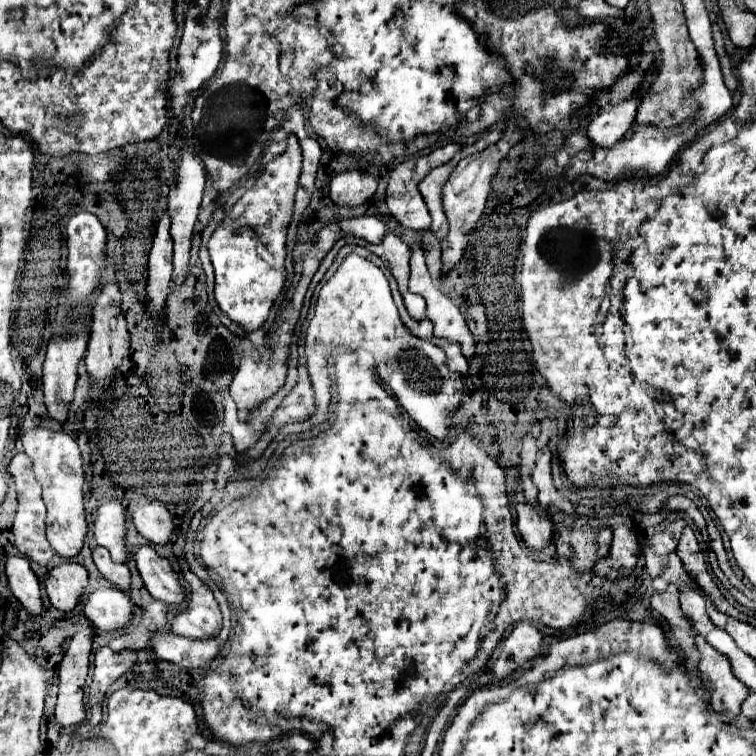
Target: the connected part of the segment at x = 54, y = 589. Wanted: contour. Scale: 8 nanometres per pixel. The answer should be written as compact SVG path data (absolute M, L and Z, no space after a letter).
M64 561L52 567L44 577L46 593L52 605L60 611L72 611L88 585L88 573L82 565Z

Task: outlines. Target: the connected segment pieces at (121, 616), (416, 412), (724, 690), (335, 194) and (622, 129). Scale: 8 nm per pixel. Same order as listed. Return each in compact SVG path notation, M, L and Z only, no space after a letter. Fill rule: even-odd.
M94 589L82 597L84 615L102 631L114 631L130 623L132 603L120 589Z
M350 253L340 263L338 271L324 283L318 295L314 319L306 329L306 359L310 381L316 399L316 413L306 423L320 423L328 415L330 387L328 375L320 375L326 357L336 345L344 345L352 351L366 349L376 361L376 371L380 381L390 389L398 403L408 411L408 415L432 437L444 439L446 429L452 425L450 413L460 405L462 395L462 377L448 369L446 355L440 347L414 337L400 319L400 313L394 305L390 289L386 289L388 279L378 265L370 259Z
M694 631L696 649L700 651L698 669L704 673L706 681L710 683L710 703L714 711L726 713L730 717L736 717L740 713L740 705L744 697L748 697L748 689L732 675L730 663L724 655L720 655L712 645L706 643L706 639Z
M342 171L334 175L330 183L330 197L342 207L354 207L366 203L378 187L378 179L368 171Z
M632 95L620 103L614 103L610 111L596 115L586 129L588 137L598 147L612 147L614 143L618 143L634 123L638 103L640 103L640 95Z

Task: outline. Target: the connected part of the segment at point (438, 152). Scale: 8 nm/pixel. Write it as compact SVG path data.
M450 143L450 145L444 145L444 147L438 147L434 149L430 155L420 155L416 159L408 159L408 161L402 161L400 165L396 165L390 173L390 181L388 181L388 189L386 189L386 205L392 213L392 217L404 225L404 227L410 227L410 229L416 229L416 231L422 231L422 229L430 229L430 213L424 205L424 199L422 195L418 193L418 181L432 169L432 167L438 167L438 165L444 165L448 163L454 153L458 153L462 149L462 145L458 143Z

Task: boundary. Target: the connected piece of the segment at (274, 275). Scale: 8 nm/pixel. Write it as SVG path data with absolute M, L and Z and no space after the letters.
M296 135L288 137L288 147L282 155L274 157L262 171L262 175L256 179L254 187L250 187L240 201L230 209L226 219L216 227L208 241L208 253L210 261L216 271L216 301L220 309L238 325L242 325L248 331L254 331L262 327L262 323L268 319L270 307L278 293L284 287L284 257L286 257L286 229L292 219L292 207L294 207L294 193L298 187L298 177L302 169L302 151L298 145Z

